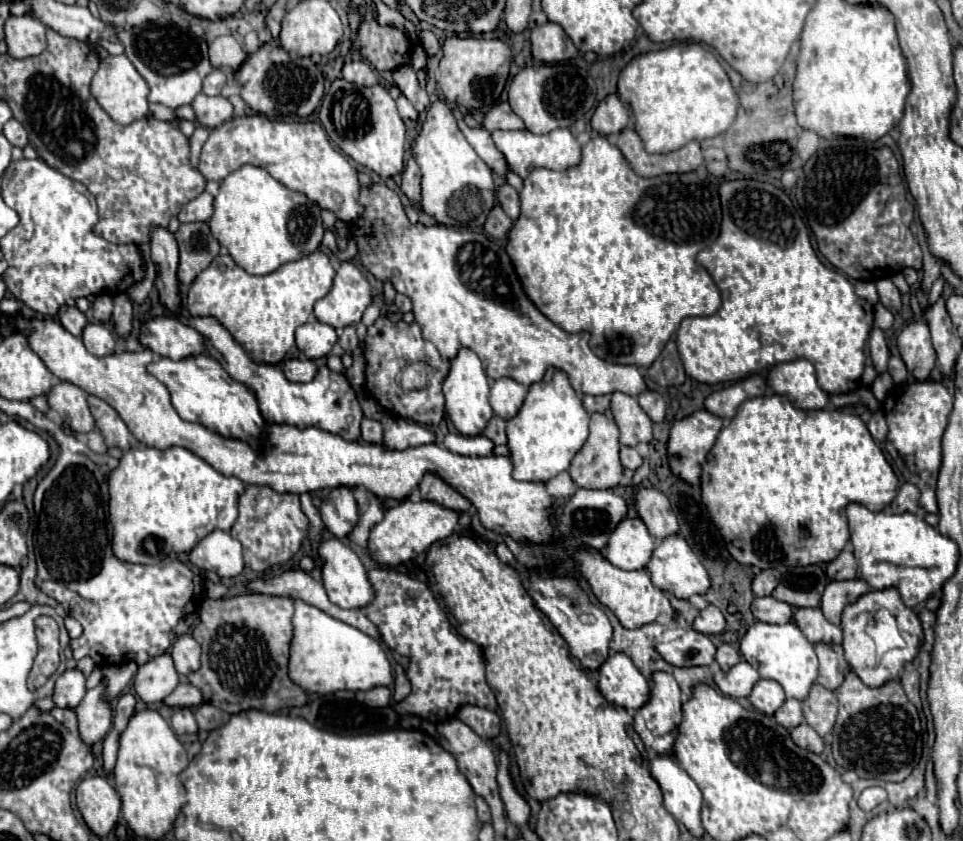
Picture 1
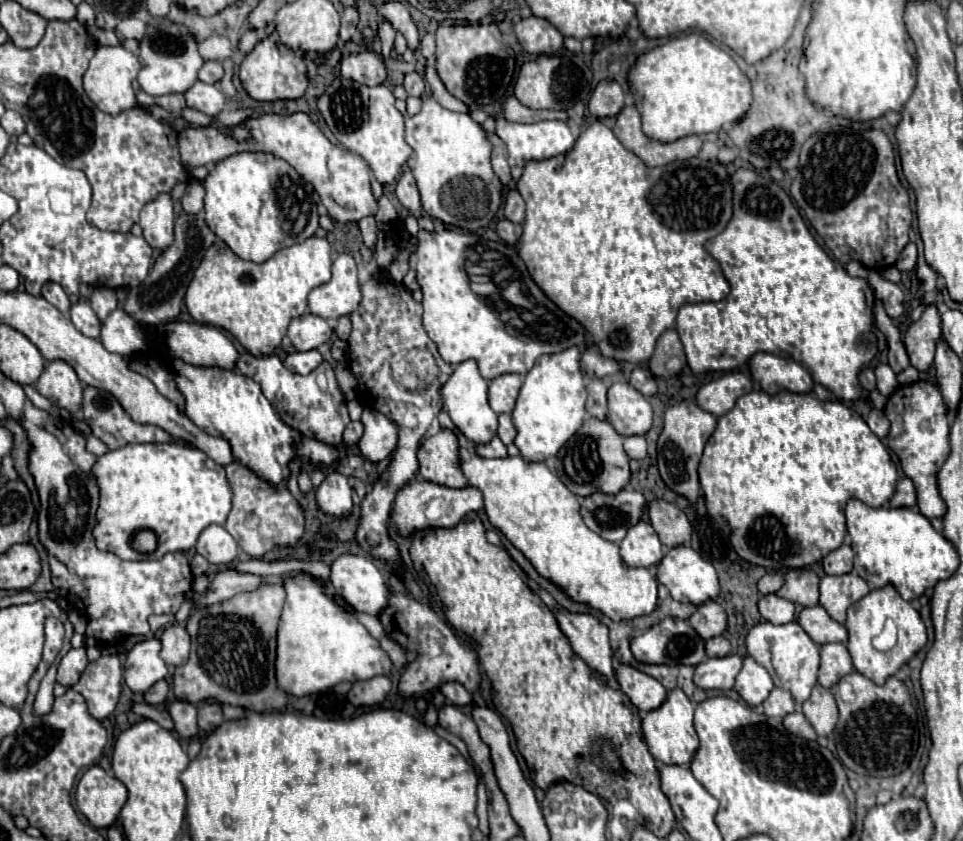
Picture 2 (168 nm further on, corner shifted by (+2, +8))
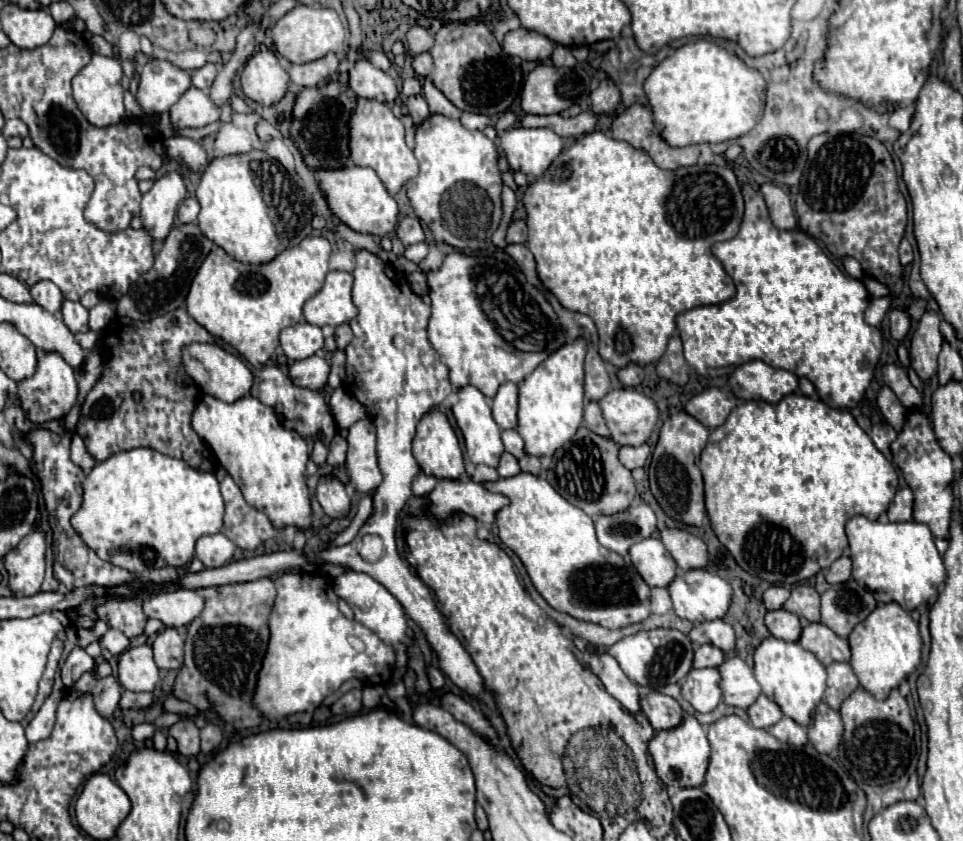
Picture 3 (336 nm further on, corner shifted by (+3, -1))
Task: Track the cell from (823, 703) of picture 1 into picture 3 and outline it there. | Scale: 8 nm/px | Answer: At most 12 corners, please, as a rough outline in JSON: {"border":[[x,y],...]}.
{"border":[[826,702],[816,706],[808,742],[832,754],[842,738],[842,718]]}

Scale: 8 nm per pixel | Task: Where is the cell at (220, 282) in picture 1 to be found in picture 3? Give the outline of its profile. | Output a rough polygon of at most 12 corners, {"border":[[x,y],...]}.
{"border":[[330,242],[268,264],[212,250],[186,308],[252,366],[328,274]]}

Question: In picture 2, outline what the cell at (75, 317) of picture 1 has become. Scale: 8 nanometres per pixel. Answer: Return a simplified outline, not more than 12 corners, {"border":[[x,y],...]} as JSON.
{"border":[[53,281],[41,289],[49,303],[61,313],[71,307],[69,297],[63,287]]}

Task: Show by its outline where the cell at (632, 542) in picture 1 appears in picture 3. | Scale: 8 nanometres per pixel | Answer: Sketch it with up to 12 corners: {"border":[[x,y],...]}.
{"border":[[658,538],[636,542],[630,560],[650,588],[668,586],[676,562]]}

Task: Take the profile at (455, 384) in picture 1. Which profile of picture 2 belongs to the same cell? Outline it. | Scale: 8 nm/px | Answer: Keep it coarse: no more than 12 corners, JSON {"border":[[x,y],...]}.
{"border":[[475,361],[441,389],[453,423],[473,443],[497,435],[487,381]]}

